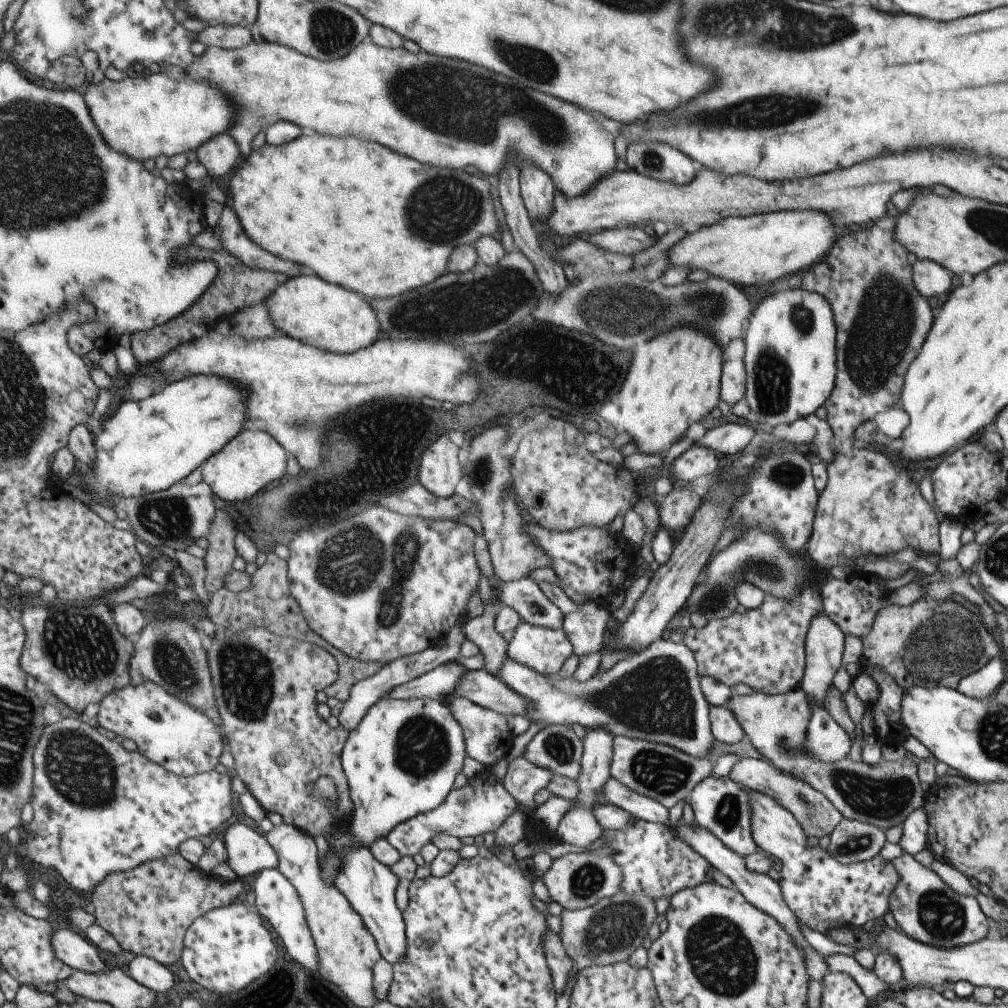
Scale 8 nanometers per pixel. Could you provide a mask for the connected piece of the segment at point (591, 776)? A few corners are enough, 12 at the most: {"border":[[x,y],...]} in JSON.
{"border":[[613,736],[581,738],[577,795],[555,835],[576,848],[602,834],[593,810],[609,780]]}

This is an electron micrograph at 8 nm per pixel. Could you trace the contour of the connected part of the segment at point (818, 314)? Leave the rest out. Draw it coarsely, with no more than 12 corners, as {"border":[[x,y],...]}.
{"border":[[785,288],[745,327],[744,399],[772,427],[834,386],[823,296]]}

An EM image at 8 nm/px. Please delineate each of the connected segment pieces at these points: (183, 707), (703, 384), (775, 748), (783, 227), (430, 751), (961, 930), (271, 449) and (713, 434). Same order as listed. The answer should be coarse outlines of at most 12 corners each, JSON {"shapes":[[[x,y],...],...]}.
{"shapes":[[[157,682],[105,696],[98,722],[179,776],[213,772],[219,721]],[[689,326],[631,350],[618,432],[662,456],[718,408],[717,342]],[[799,687],[725,702],[749,742],[844,818],[879,829],[922,808],[917,758],[809,760]],[[821,212],[729,218],[673,244],[669,267],[737,286],[806,271],[831,248]],[[380,699],[341,768],[351,832],[377,838],[441,804],[461,771],[447,703]],[[901,854],[889,913],[933,948],[989,932],[973,896],[959,896]],[[245,430],[201,466],[219,500],[281,478],[285,450]],[[745,424],[705,430],[691,444],[718,454],[738,455],[755,432]]]}

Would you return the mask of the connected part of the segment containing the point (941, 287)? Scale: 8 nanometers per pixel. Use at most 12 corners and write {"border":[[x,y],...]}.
{"border":[[931,260],[911,266],[913,288],[923,298],[947,294],[952,273]]}

